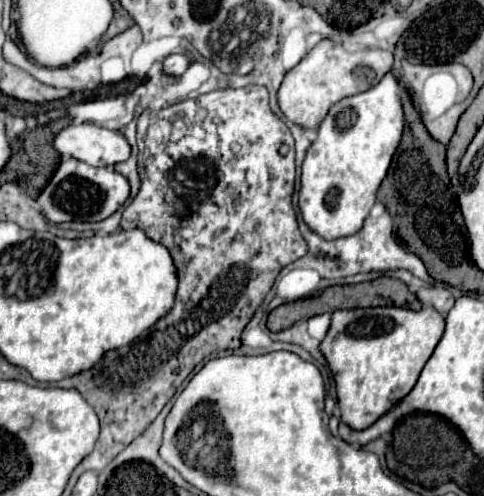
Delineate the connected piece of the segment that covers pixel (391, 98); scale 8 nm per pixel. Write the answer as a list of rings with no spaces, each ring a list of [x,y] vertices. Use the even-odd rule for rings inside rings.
[[[391,71],[375,87],[357,95],[345,97],[329,109],[327,117],[317,129],[317,139],[307,149],[303,171],[301,171],[299,209],[301,209],[303,221],[311,231],[321,235],[323,239],[339,239],[339,237],[353,235],[361,229],[363,219],[369,215],[375,203],[377,189],[387,175],[393,153],[399,147],[403,125],[405,121],[403,121],[403,109],[399,99],[399,81]]]

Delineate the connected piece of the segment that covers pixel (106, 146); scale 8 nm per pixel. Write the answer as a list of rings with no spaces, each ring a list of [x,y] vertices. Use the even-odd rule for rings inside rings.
[[[95,123],[65,127],[55,137],[55,149],[63,157],[75,157],[95,167],[127,161],[131,155],[131,145],[119,131]]]

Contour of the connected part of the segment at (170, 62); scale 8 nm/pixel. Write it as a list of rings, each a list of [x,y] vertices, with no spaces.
[[[173,53],[163,61],[163,69],[169,75],[183,75],[187,67],[189,67],[189,57],[181,53]]]

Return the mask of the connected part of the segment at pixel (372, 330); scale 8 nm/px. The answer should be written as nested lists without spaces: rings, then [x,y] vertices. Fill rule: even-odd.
[[[399,307],[337,309],[333,311],[327,337],[321,341],[337,385],[341,419],[351,429],[367,429],[411,393],[425,363],[445,329],[445,317],[435,307],[421,311]]]

